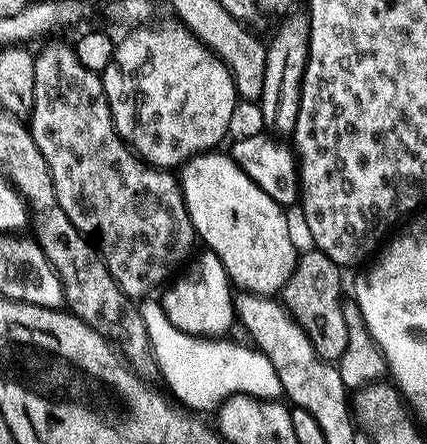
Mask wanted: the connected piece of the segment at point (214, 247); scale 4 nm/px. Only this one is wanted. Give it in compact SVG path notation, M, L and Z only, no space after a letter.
M222 151L191 157L181 166L180 184L197 240L224 263L231 282L248 293L281 294L300 256L292 245L287 210L252 183L233 157Z

